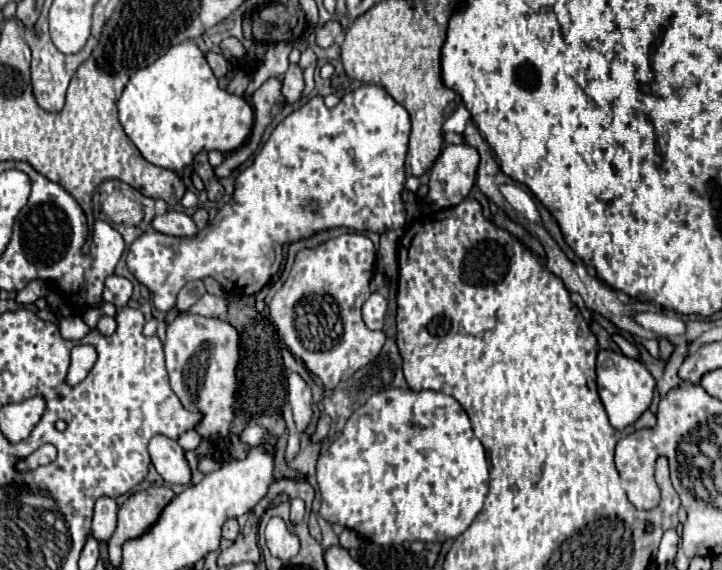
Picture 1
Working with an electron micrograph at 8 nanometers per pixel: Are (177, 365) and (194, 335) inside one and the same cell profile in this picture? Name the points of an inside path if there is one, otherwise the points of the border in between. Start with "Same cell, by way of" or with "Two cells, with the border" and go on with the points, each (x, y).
Same cell, by way of (188, 352)

